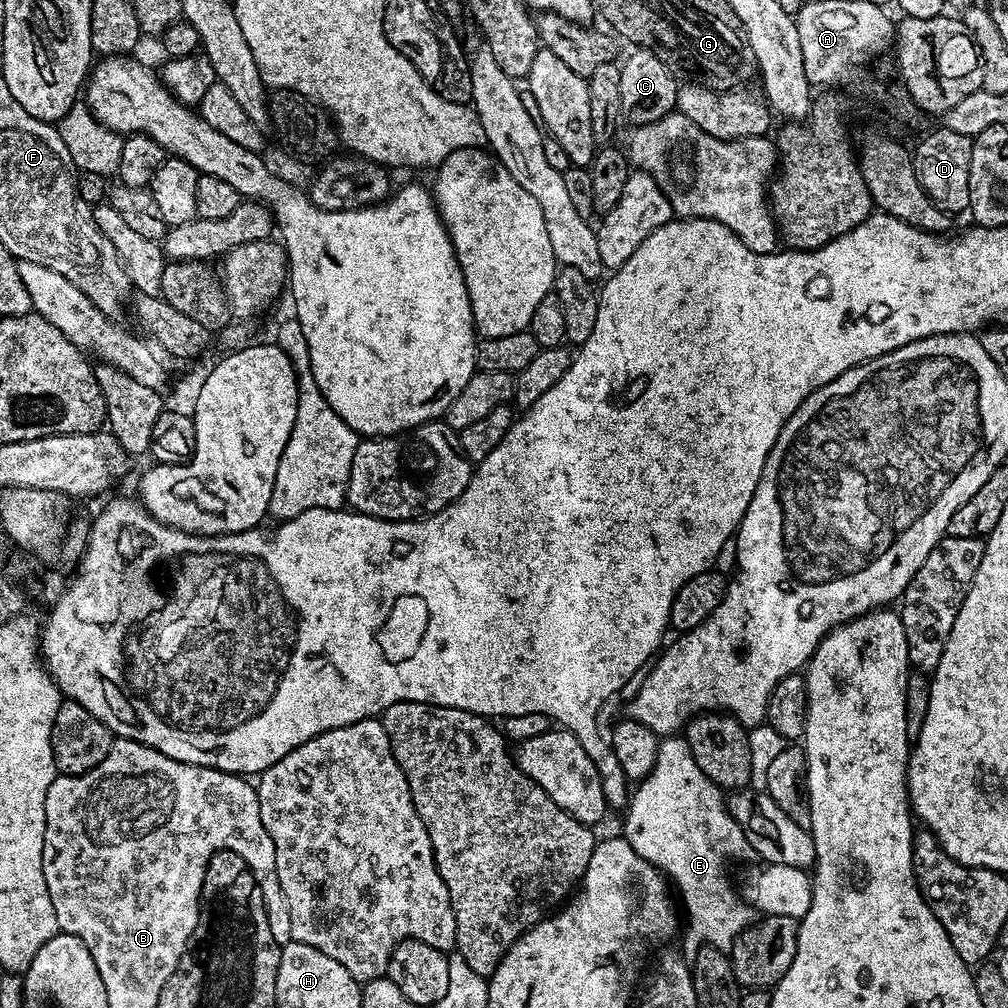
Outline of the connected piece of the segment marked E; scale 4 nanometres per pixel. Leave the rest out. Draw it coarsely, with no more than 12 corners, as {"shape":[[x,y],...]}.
{"shape":[[683,735],[659,741],[624,839],[684,899],[683,955],[753,923],[753,850]]}

